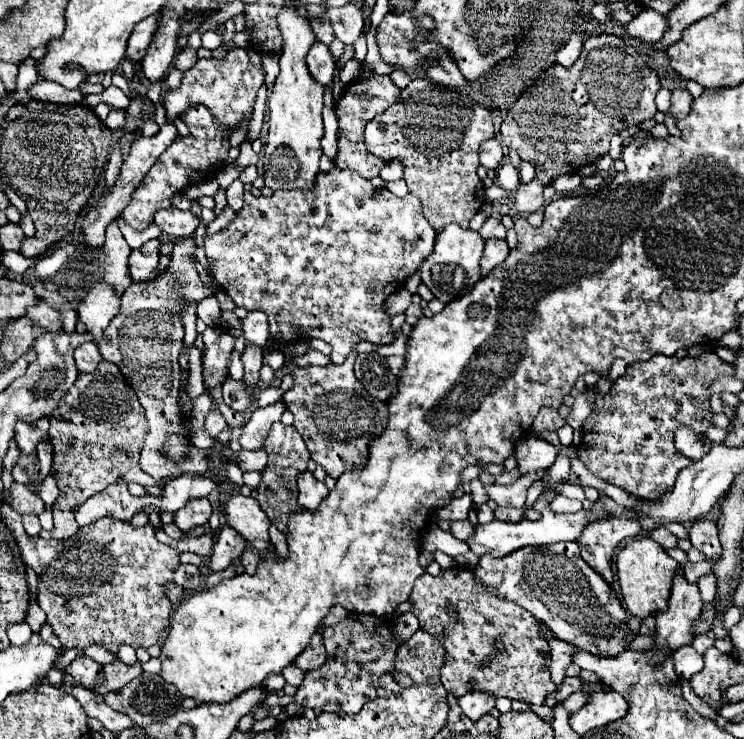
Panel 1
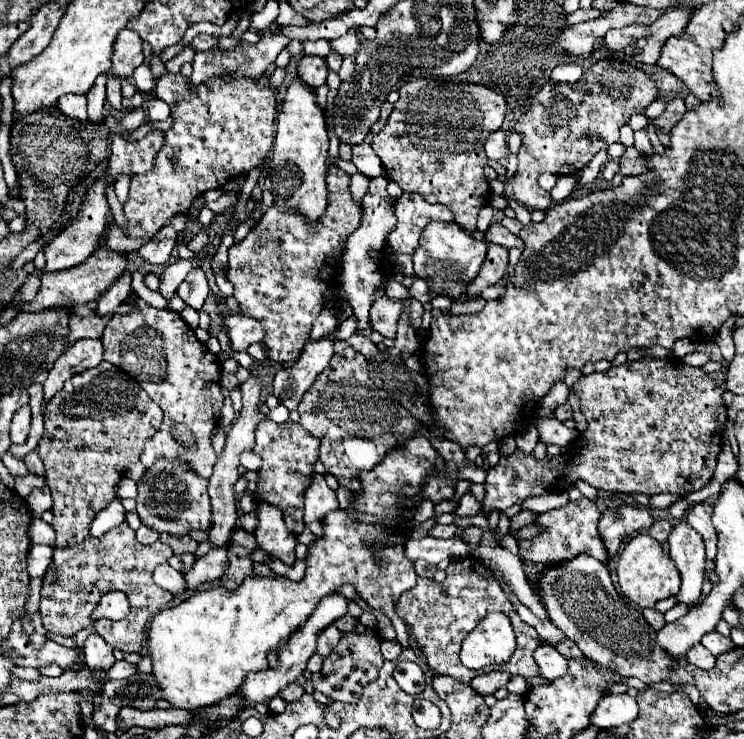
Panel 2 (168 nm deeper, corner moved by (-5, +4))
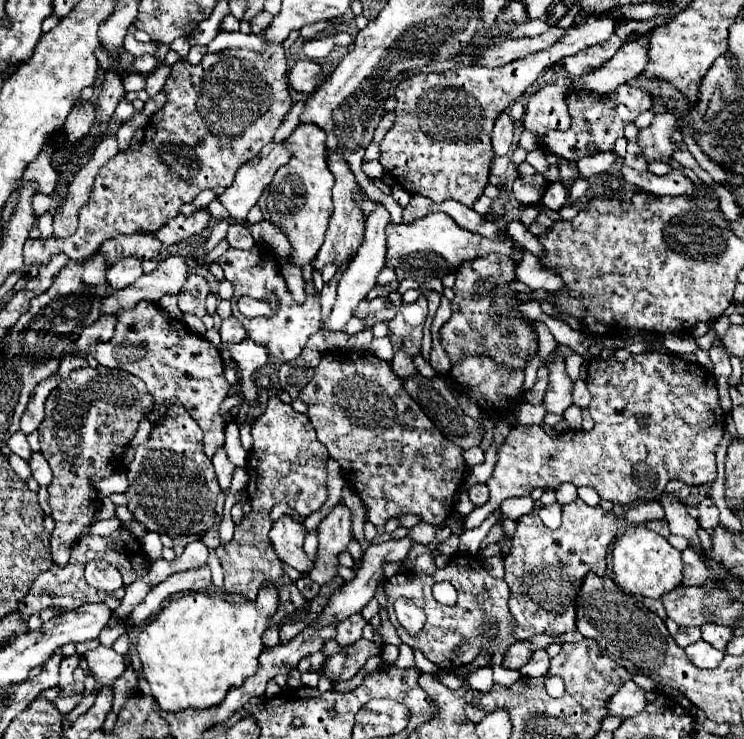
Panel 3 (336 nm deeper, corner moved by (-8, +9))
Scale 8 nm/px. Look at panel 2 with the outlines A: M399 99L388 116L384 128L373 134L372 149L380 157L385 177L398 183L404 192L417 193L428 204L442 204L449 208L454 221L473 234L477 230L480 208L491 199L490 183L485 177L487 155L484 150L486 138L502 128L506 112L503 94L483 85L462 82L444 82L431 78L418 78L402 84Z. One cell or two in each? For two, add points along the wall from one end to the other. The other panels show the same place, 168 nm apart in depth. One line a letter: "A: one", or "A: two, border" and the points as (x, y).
A: one

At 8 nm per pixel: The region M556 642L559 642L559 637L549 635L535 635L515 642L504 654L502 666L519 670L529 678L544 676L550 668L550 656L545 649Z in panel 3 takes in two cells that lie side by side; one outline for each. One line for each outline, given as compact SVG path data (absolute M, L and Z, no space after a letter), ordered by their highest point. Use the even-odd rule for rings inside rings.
M535 635L527 640L515 642L508 648L502 666L512 670L519 670L529 662L530 654L536 649L545 650L551 644L559 642L559 637L550 637L549 635Z
M536 649L533 654L530 654L529 662L526 662L519 672L525 677L537 678L547 674L550 668L550 656L546 650Z

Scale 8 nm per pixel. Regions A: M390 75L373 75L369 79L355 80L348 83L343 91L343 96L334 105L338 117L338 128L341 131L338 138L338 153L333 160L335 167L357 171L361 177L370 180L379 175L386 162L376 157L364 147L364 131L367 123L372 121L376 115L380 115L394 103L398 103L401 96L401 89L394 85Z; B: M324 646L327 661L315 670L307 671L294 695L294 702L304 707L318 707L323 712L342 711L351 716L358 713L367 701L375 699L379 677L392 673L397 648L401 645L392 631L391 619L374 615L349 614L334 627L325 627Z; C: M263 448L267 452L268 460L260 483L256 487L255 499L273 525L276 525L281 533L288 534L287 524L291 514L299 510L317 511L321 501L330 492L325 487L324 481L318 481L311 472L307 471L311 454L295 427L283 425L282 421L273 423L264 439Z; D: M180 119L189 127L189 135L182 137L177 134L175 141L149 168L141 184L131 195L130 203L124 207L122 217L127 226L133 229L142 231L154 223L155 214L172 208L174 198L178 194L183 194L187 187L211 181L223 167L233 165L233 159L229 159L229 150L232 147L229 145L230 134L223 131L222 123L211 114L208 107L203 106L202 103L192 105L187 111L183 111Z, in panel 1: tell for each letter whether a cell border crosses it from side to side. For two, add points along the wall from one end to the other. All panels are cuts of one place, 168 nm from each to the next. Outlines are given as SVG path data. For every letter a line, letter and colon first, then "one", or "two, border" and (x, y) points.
A: one
B: one
C: two, border (306, 470), (296, 478), (296, 497), (300, 509)
D: one

